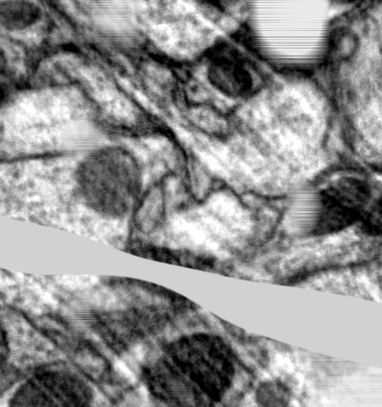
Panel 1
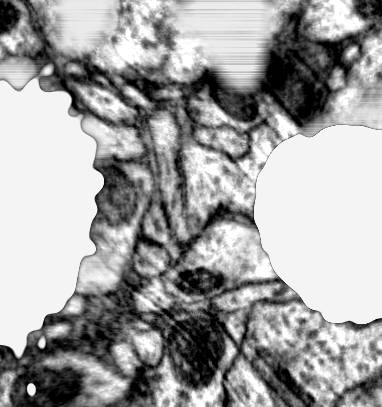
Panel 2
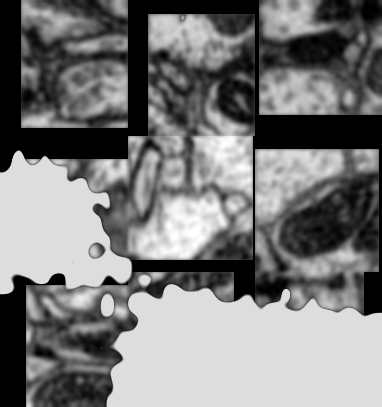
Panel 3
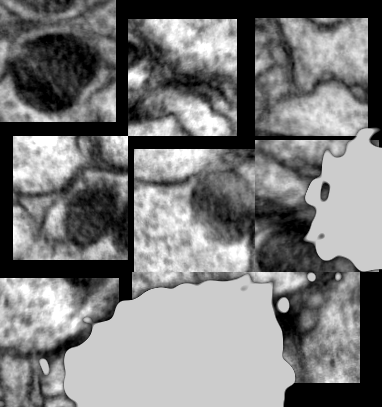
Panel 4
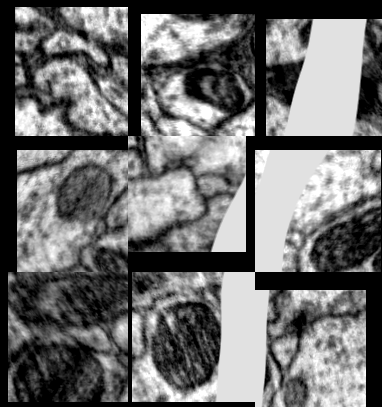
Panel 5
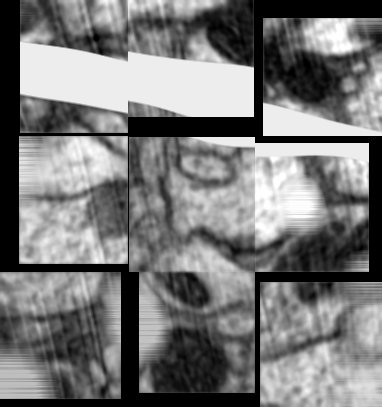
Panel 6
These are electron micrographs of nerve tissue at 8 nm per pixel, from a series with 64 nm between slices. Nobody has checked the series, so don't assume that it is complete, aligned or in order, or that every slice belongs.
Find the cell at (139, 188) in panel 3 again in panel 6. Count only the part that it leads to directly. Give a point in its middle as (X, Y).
(137, 252)

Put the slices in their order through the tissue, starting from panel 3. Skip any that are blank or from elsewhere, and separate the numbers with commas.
3, 5, 1, 4, 6, 2

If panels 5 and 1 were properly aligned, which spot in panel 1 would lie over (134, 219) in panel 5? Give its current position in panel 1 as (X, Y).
(191, 245)

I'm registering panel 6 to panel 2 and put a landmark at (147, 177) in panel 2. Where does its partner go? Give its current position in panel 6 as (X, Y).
(134, 202)

